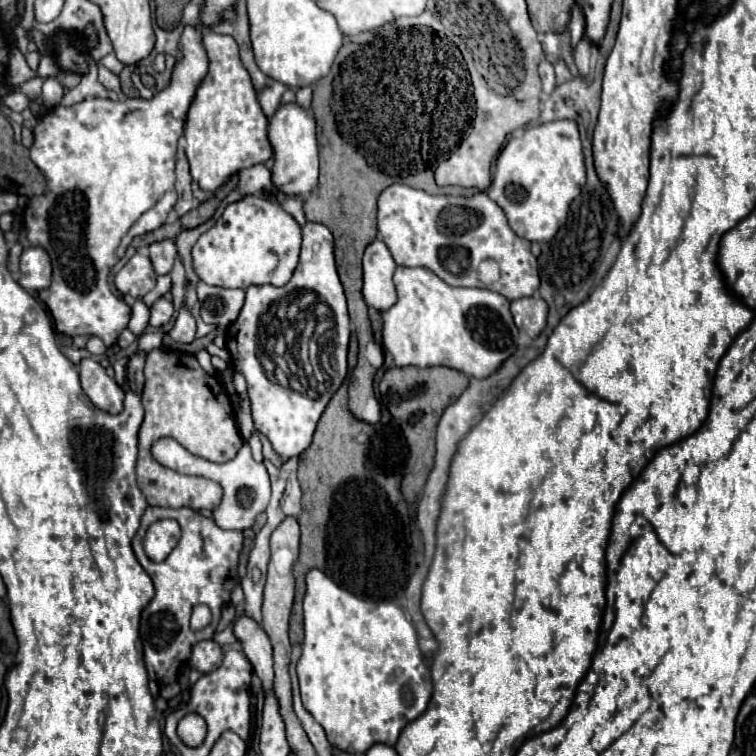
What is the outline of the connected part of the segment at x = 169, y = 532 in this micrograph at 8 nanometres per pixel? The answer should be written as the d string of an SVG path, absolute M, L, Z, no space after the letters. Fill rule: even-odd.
M163 519L163 521L155 521L147 529L143 545L145 545L145 553L151 561L163 561L179 541L180 526L167 525L169 525L169 521Z

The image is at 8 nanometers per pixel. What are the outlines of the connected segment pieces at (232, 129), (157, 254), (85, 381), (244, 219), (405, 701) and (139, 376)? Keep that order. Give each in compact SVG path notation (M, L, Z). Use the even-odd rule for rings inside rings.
M205 33L203 45L209 55L209 73L201 81L187 115L185 153L191 177L203 191L215 193L233 173L265 163L273 155L273 149L267 139L267 117L261 111L249 73L239 59L235 39L229 35Z
M171 239L149 245L149 259L157 275L167 275L173 269L175 257L177 257L177 249Z
M83 359L79 363L79 375L81 375L81 387L95 407L99 407L101 411L107 411L111 415L121 413L125 393L105 373L105 369L97 361Z
M249 195L223 211L217 225L199 237L191 255L195 273L209 285L231 289L249 289L251 285L283 287L299 263L299 247L299 223L277 203Z
M313 569L307 575L303 617L305 639L303 653L297 663L301 699L305 709L325 729L327 741L343 753L365 753L377 743L395 745L401 729L427 709L433 691L431 673L423 663L423 655L417 645L417 631L405 611L391 601L363 601L335 585L319 569Z
M135 351L135 353L129 357L129 363L127 363L127 379L129 379L131 391L135 391L137 395L141 395L143 385L145 385L143 365L145 365L145 353Z

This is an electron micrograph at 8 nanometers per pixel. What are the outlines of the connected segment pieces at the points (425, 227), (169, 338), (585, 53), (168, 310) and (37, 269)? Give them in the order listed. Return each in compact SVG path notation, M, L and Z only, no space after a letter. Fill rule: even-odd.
M395 183L379 197L377 231L397 265L425 267L451 287L489 287L509 301L531 297L539 287L539 271L531 243L511 231L503 209L493 203L487 193L473 197L429 195ZM483 259L495 259L501 267L501 279L493 285L483 285L477 279L477 265Z
M183 305L181 311L179 311L179 317L177 317L177 323L175 323L173 331L163 337L163 343L165 345L171 345L171 343L193 343L193 339L195 339L195 319L191 317L187 307Z
M583 37L581 43L577 45L577 51L575 51L575 65L579 69L579 75L585 79L589 75L589 55L591 55L591 45L589 41Z
M161 297L161 299L157 299L157 301L151 305L149 325L151 325L151 327L163 327L171 317L173 317L173 303Z
M29 247L21 255L19 265L21 277L19 285L29 291L41 291L49 287L51 281L51 261L47 259L45 251L39 251L39 247Z

